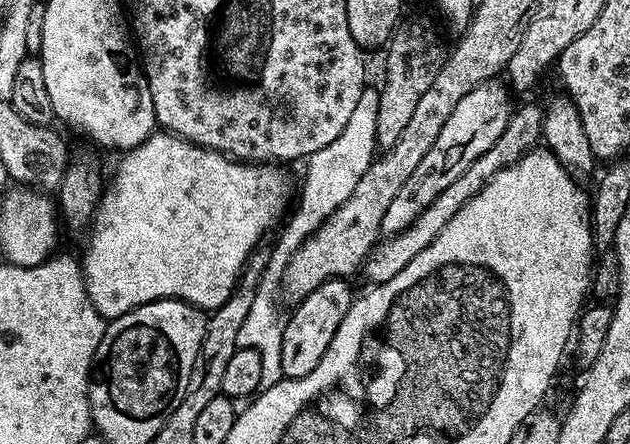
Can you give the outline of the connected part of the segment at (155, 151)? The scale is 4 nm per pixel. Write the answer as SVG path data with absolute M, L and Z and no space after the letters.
M165 130L155 131L143 144L129 149L123 156L126 157L119 162L114 181L111 184L109 181L98 202L94 223L88 232L90 241L86 244L86 257L81 257L80 260L82 277L86 280L86 293L89 294L94 309L107 321L111 321L134 308L151 304L154 300L182 300L185 304L193 304L203 310L213 310L228 302L242 275L242 269L246 266L246 259L259 247L261 240L258 239L265 234L266 227L274 220L274 215L290 200L289 174L281 172L278 169L281 167L270 162L239 162L222 152L202 148Z

